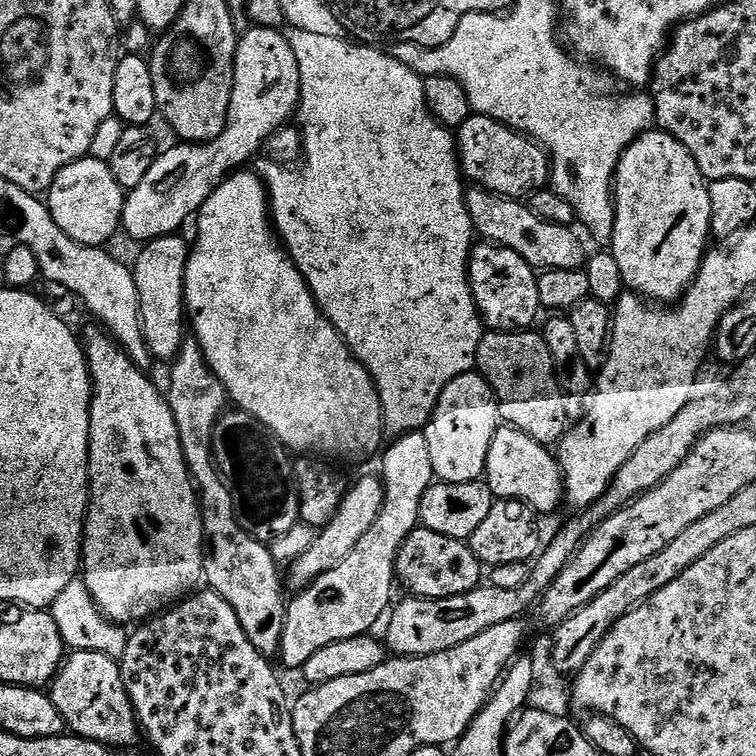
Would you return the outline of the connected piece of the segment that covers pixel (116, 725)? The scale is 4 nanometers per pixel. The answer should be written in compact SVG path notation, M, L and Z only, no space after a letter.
M73 651L61 665L50 685L50 695L58 714L73 733L84 740L106 744L110 748L127 750L139 736L142 727L126 690L126 682L115 656L97 652Z

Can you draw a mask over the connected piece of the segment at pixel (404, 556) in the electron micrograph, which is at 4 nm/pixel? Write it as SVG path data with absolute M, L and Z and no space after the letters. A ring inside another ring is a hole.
M426 527L416 528L402 542L402 550L396 559L396 578L409 588L413 597L422 600L454 598L458 594L470 594L481 587L482 565L465 541L434 534Z

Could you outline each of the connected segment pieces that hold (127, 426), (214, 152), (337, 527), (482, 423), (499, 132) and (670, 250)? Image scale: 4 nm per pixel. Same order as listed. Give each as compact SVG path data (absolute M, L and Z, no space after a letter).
M92 326L82 332L84 356L88 359L88 373L92 375L92 409L90 410L90 446L88 447L88 514L84 518L84 543L82 545L82 578L90 590L96 605L105 616L121 626L136 626L147 622L177 605L189 594L195 593L204 580L204 524L200 521L198 493L188 475L188 467L182 454L178 438L178 426L170 410L165 393L160 392L148 381L149 373L131 360L114 336L108 335L103 327Z
M249 27L249 32L239 37L236 42L236 57L234 58L234 90L230 110L226 118L224 132L218 134L218 138L209 140L207 144L194 144L191 142L176 142L173 148L168 148L159 153L150 166L146 178L138 182L126 196L124 201L123 231L128 231L132 240L147 242L174 236L181 231L184 223L191 221L199 213L200 208L210 198L210 194L225 178L231 176L234 170L245 167L244 164L255 152L263 149L264 143L274 134L274 130L285 127L288 120L297 115L300 106L300 71L298 70L298 58L294 50L290 50L290 42L286 42L283 31L274 28Z
M379 475L364 476L353 488L351 485L344 495L344 500L336 512L336 517L332 519L332 523L319 529L314 546L310 550L306 550L306 554L302 554L293 561L287 569L287 579L288 576L292 579L296 590L303 590L312 585L319 576L326 574L334 566L338 566L338 562L343 562L349 556L350 550L354 550L354 546L358 546L358 538L362 538L362 534L366 534L366 530L370 530L370 526L374 526L374 522L382 510L383 502L384 482Z
M479 371L454 378L454 382L442 390L438 406L423 429L426 442L430 442L430 462L434 466L435 479L446 484L481 479L490 454L490 442L494 442L494 434L501 426L500 404Z
M471 115L455 133L460 170L465 181L485 188L495 196L523 201L539 188L547 188L552 175L552 161L544 147L531 136L499 124L494 118Z
M663 130L643 132L622 154L614 181L616 217L610 253L618 262L618 270L622 270L624 287L629 293L642 296L645 301L668 306L679 301L688 291L709 247L712 211L708 186L709 181L698 170L698 162L694 162L690 150Z

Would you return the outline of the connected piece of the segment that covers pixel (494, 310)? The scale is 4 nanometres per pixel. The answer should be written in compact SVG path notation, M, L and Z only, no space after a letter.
M480 242L473 247L471 256L468 257L468 281L472 287L472 297L476 308L480 312L481 321L489 329L497 332L518 332L533 327L536 315L542 312L538 298L537 273L514 250L502 248L491 242Z

